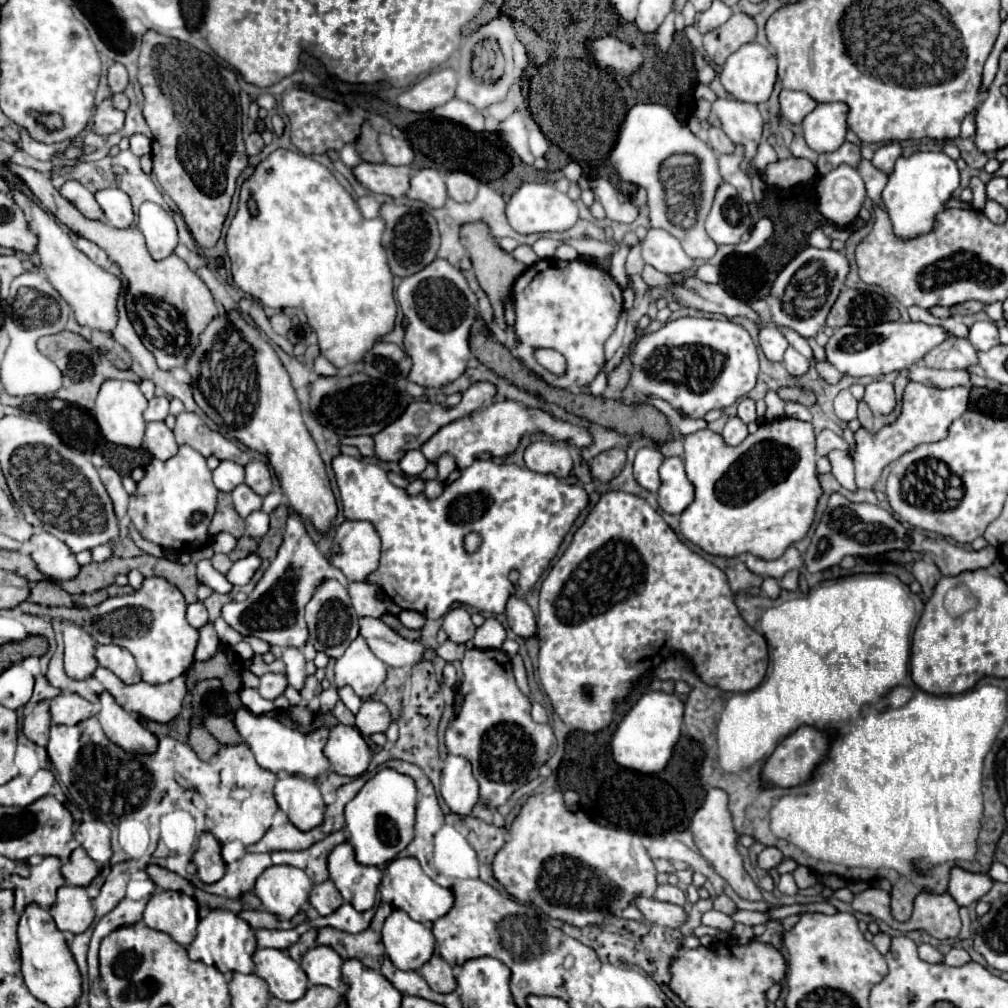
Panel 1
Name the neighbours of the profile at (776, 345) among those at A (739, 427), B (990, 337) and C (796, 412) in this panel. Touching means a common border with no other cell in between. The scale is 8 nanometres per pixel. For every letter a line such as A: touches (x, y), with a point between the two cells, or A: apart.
A: apart
B: apart
C: apart

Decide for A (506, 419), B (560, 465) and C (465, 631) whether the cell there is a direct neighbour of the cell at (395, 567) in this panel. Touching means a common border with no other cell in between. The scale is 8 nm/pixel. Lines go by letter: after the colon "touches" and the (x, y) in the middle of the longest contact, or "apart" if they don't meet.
A: touches (475, 459)
B: touches (545, 473)
C: touches (453, 605)

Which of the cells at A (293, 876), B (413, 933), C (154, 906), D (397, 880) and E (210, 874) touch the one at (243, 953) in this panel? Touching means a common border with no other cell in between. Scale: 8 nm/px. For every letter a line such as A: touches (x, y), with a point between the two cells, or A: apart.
A: apart
B: apart
C: touches (195, 932)
D: apart
E: apart

